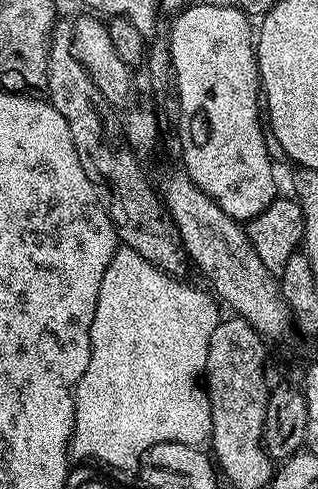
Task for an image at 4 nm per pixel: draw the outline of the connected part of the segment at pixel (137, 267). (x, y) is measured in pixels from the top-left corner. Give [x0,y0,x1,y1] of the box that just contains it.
[73,247,220,470]

